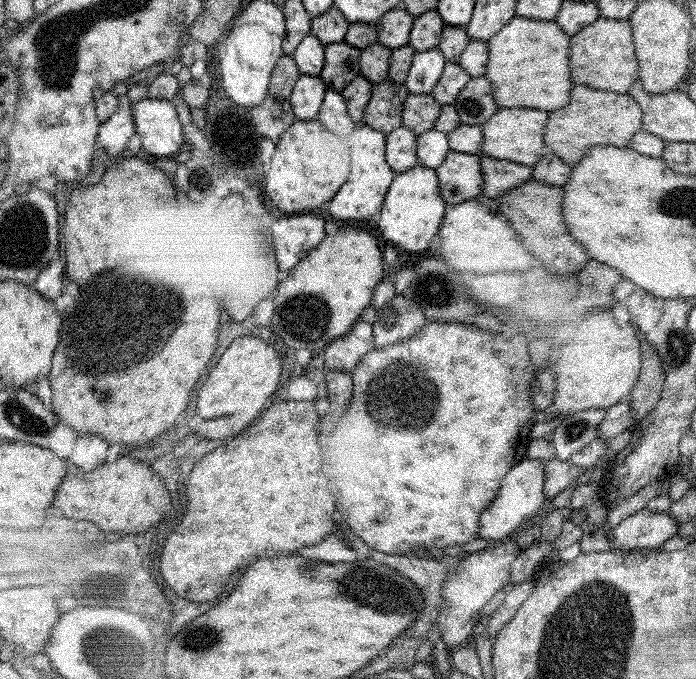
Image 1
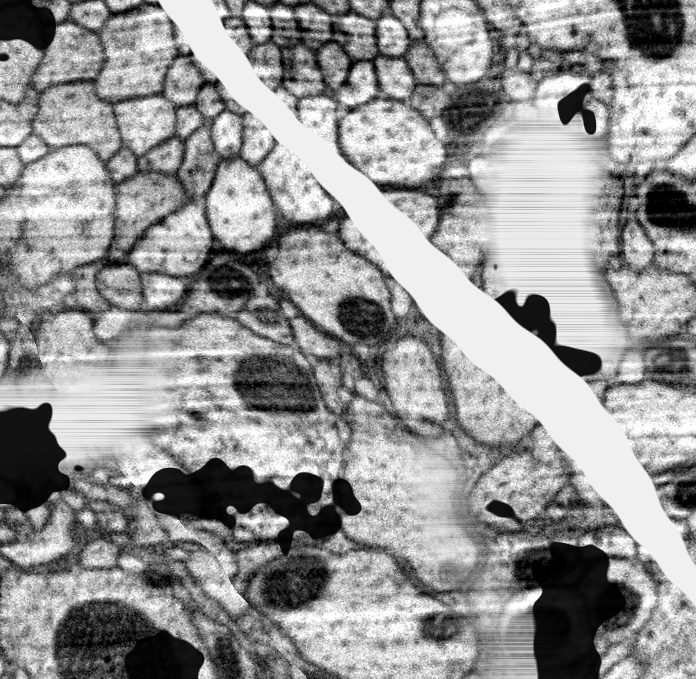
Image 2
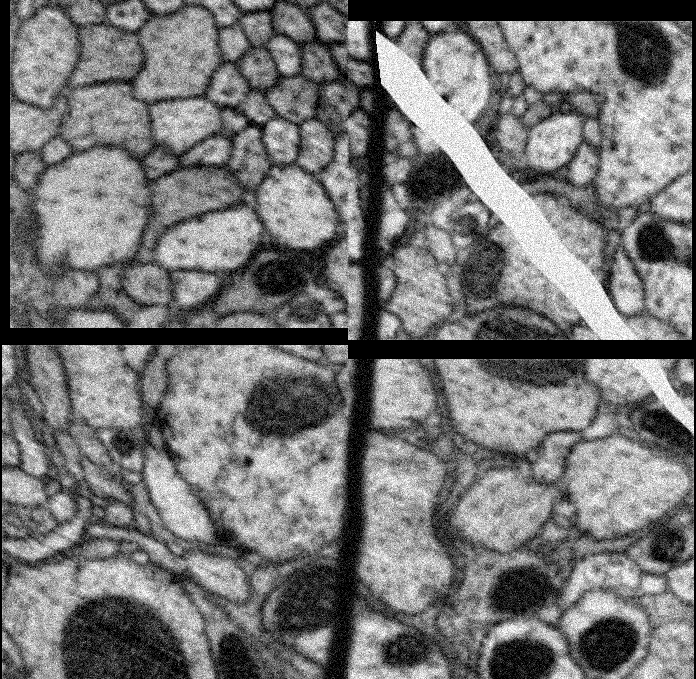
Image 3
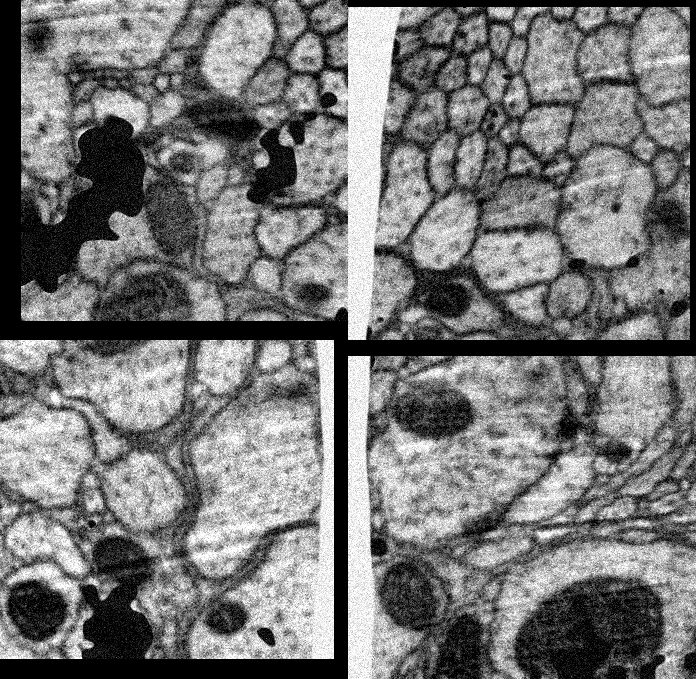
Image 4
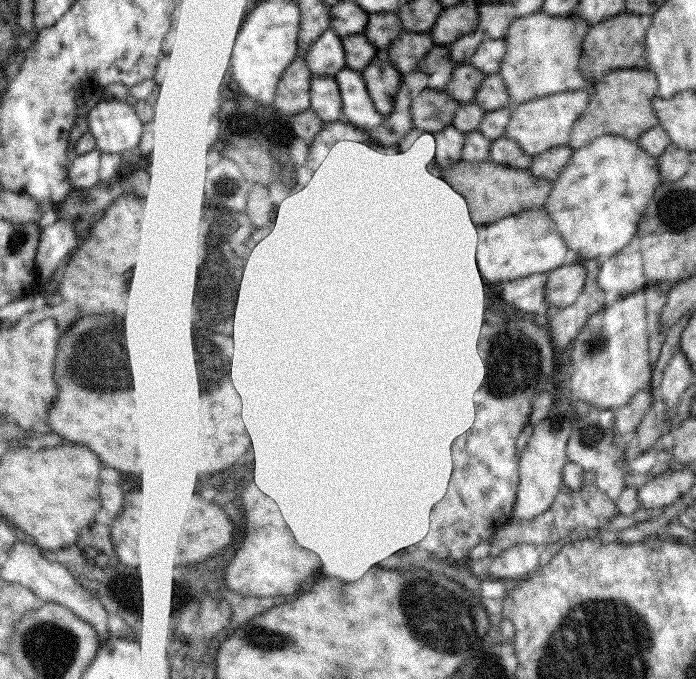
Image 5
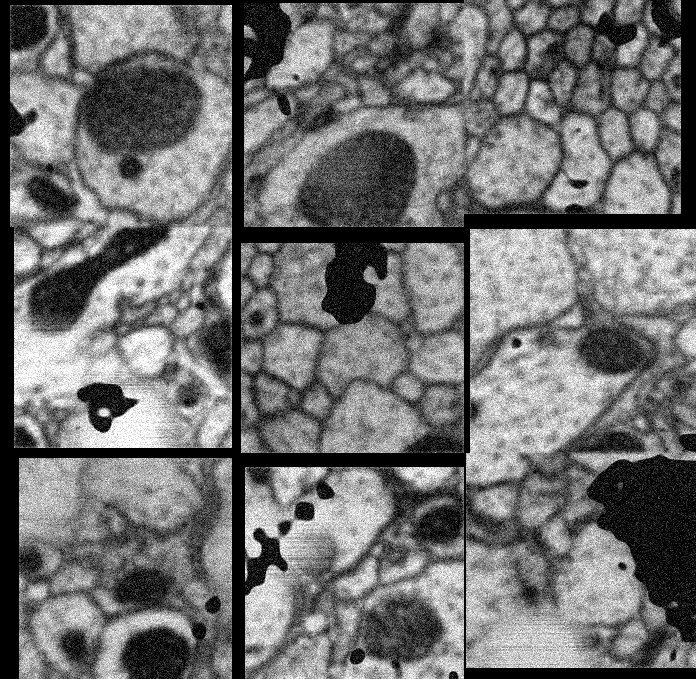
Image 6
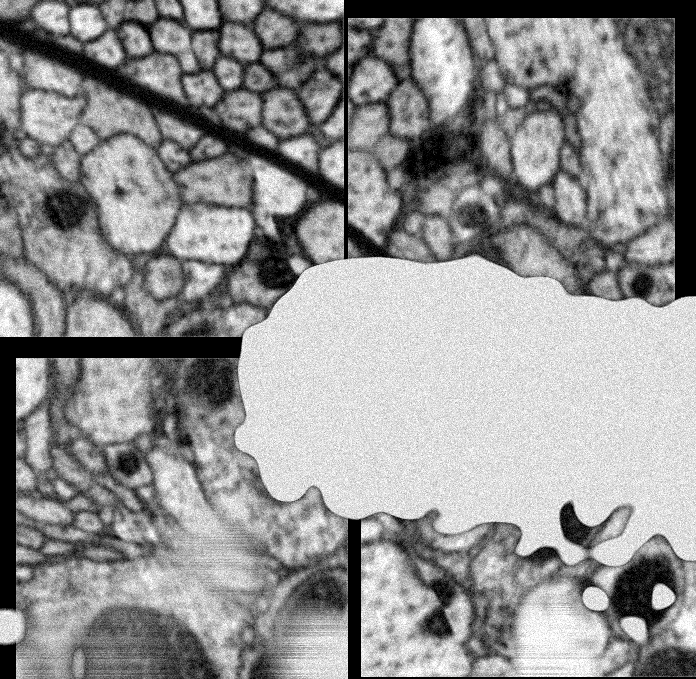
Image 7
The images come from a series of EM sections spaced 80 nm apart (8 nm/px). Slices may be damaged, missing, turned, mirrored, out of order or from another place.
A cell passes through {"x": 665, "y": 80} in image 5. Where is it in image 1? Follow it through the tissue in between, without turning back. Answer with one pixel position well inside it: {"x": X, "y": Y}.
{"x": 662, "y": 31}

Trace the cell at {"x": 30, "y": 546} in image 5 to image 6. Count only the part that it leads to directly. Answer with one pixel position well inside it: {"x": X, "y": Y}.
{"x": 75, "y": 577}

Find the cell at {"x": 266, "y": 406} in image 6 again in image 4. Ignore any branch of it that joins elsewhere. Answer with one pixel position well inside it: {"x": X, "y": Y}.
{"x": 521, "y": 163}

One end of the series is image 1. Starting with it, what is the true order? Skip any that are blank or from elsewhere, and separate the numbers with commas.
1, 6, 2, 3, 4, 7, 5

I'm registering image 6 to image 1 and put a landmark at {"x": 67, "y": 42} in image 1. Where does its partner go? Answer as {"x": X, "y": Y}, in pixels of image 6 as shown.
{"x": 69, "y": 294}

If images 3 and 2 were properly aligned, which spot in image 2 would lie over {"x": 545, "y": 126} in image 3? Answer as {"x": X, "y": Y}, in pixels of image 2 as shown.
{"x": 554, "y": 84}

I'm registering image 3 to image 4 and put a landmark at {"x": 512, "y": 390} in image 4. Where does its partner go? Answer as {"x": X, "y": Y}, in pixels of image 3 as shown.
{"x": 209, "y": 385}

